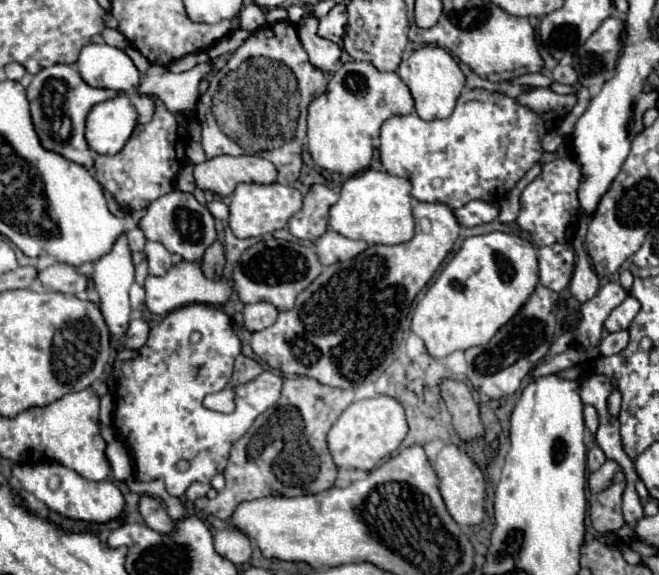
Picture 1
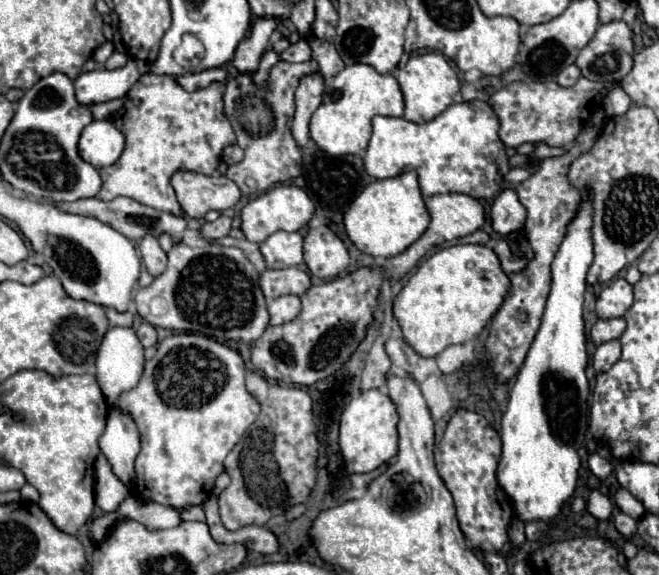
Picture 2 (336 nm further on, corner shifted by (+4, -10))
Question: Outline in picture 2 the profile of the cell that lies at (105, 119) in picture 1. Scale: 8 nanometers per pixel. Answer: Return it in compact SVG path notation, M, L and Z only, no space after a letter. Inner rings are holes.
M93 120L79 140L79 156L95 168L111 166L123 152L125 138L109 120Z

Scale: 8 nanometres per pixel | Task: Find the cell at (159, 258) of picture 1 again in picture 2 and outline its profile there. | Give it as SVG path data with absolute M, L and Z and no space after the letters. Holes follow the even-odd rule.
M145 236L139 242L139 252L141 252L145 268L147 268L147 272L151 276L159 276L159 274L165 272L165 268L167 268L167 254L161 250L161 246L159 246L155 236Z

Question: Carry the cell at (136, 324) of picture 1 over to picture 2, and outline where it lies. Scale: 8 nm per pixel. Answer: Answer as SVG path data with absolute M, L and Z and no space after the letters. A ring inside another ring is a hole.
M141 322L139 328L137 328L137 338L141 340L141 344L145 348L157 344L157 328L153 324L147 324L147 322Z

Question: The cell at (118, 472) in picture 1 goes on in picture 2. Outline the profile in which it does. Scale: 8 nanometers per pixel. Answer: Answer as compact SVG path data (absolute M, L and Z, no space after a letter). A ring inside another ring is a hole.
M99 454L95 460L95 504L103 512L115 512L127 496L127 486L113 474L107 458Z

